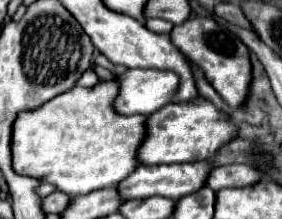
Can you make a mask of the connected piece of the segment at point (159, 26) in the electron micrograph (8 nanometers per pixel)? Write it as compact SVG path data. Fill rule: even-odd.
M149 19L147 21L147 27L155 33L171 33L173 29L173 23L171 21L163 21L163 19Z

